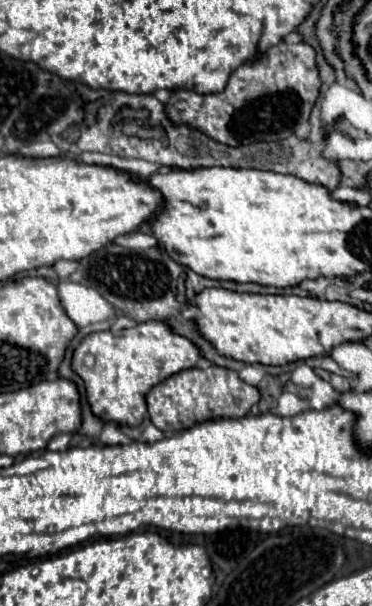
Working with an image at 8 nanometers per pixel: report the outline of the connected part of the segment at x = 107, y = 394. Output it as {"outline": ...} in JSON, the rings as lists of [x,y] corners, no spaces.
{"outline":[[[146,321],[132,329],[90,333],[74,351],[72,369],[86,383],[94,415],[104,421],[136,427],[146,415],[146,395],[150,389],[174,373],[196,367],[200,357],[200,347],[172,331],[166,321]]]}

